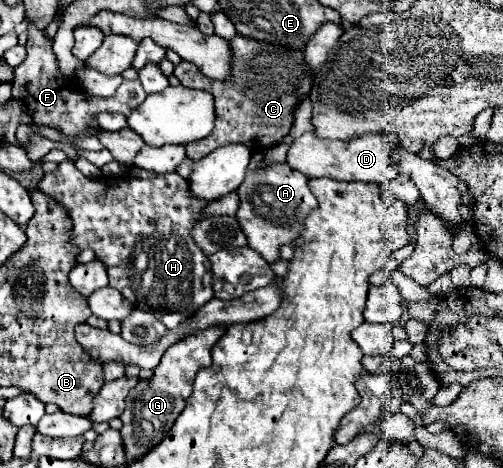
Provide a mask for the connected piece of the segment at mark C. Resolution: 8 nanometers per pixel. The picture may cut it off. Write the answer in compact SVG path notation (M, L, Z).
M240 34L228 40L228 46L232 62L230 74L224 80L204 76L200 68L186 60L182 60L174 70L174 76L184 86L206 90L216 102L216 126L208 138L186 146L186 158L190 160L200 160L224 144L246 144L250 150L268 150L268 146L274 146L288 136L294 124L296 106L310 94L314 74L306 64L302 50L260 42Z

